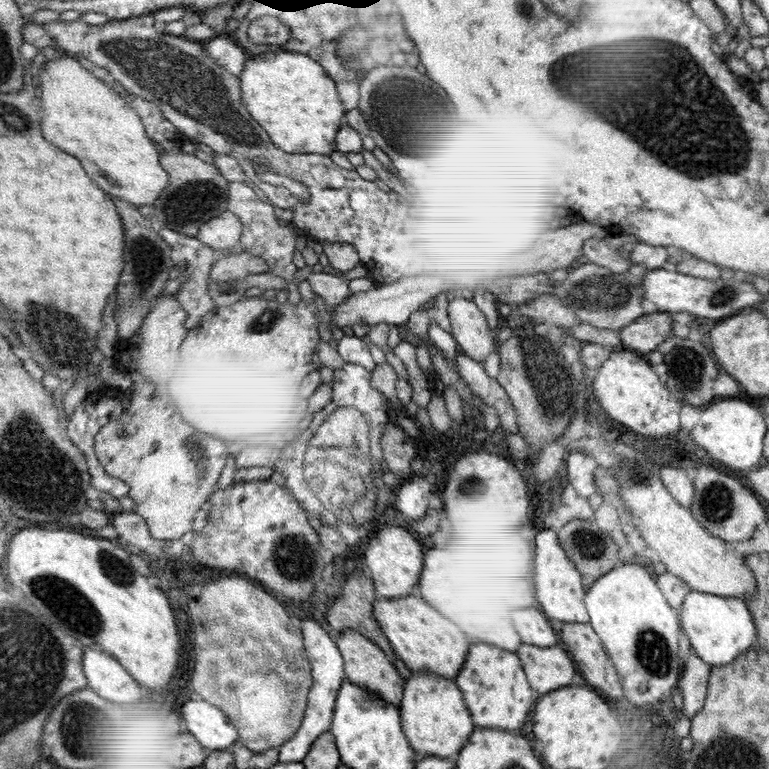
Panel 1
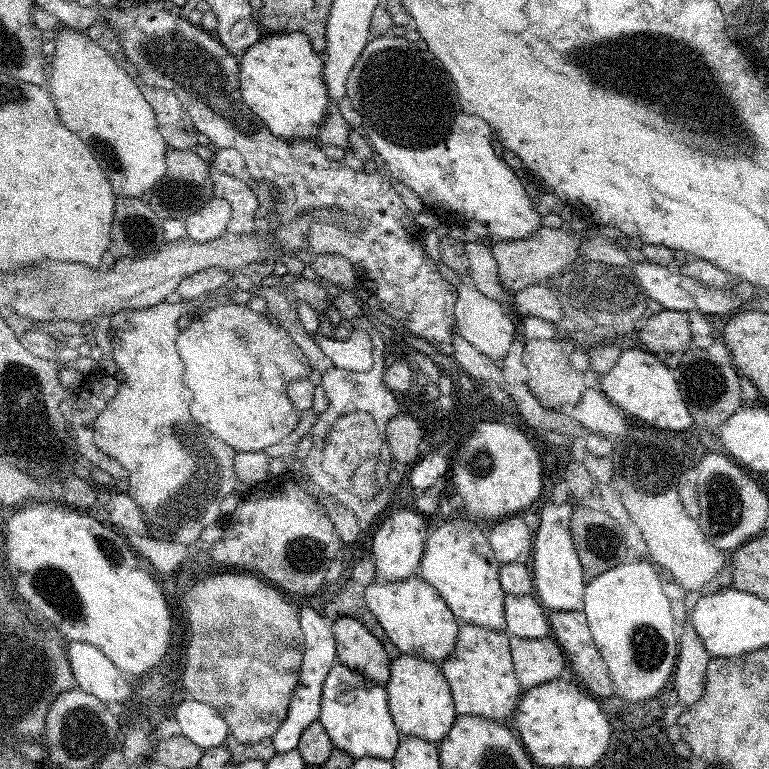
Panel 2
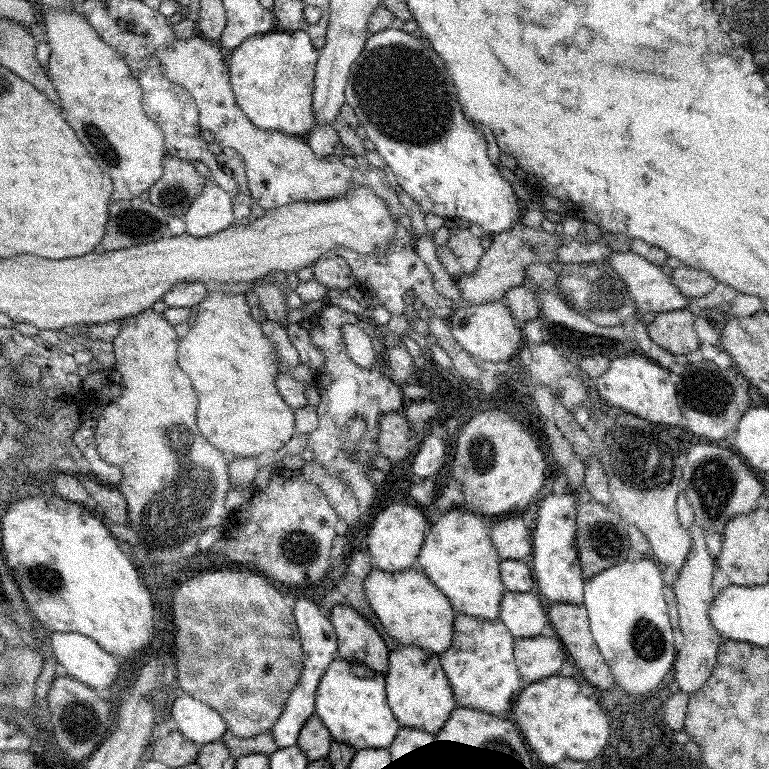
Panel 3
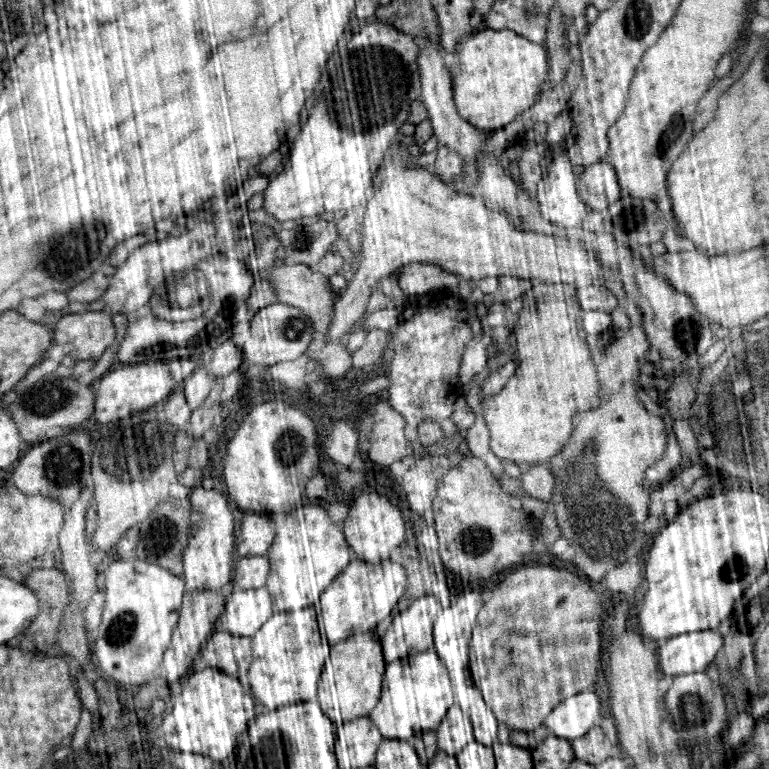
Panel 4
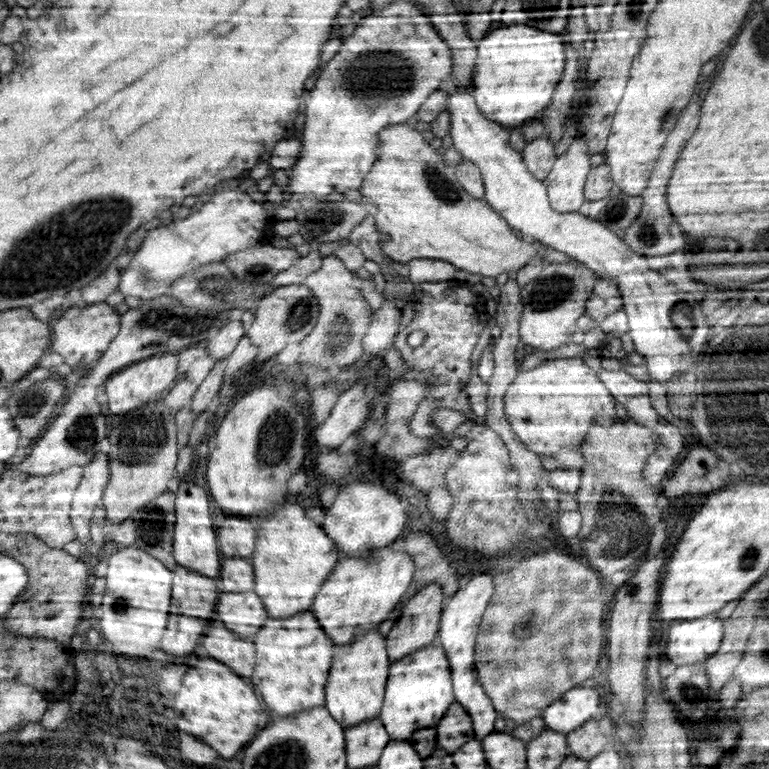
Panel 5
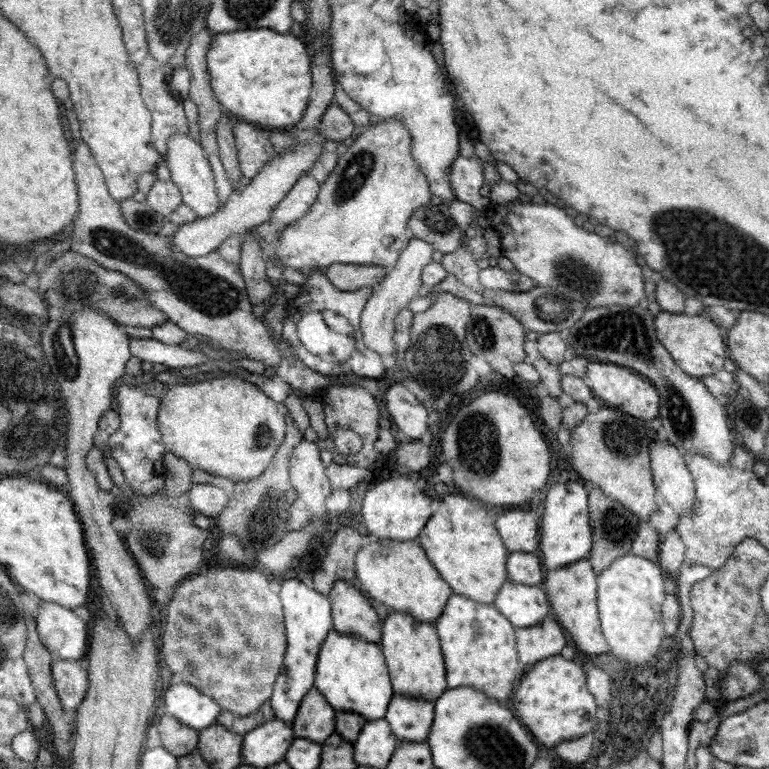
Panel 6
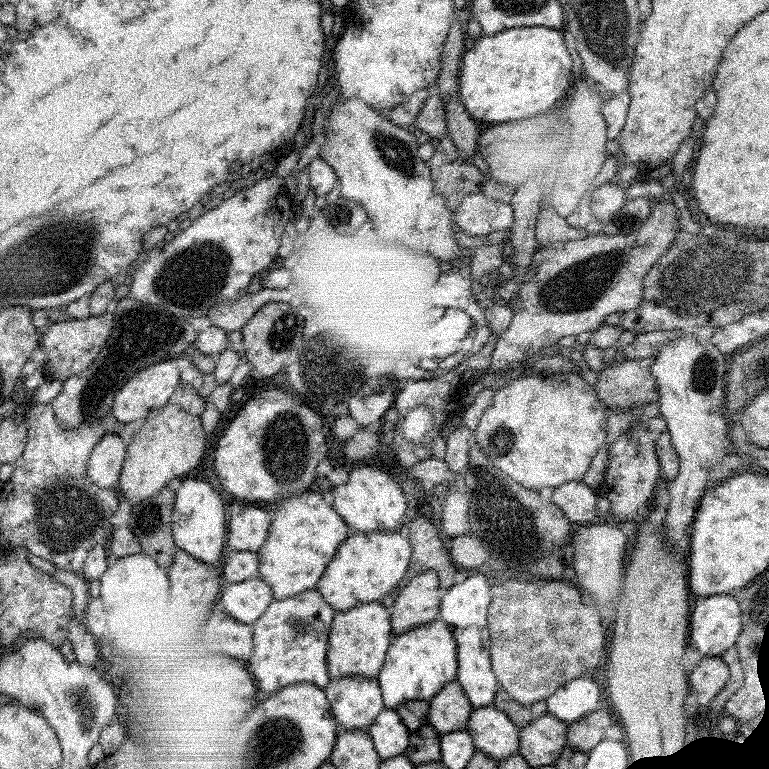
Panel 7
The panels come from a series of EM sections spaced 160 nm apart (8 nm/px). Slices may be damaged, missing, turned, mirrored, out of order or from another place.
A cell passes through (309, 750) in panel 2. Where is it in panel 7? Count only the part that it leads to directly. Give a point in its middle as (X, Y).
(447, 710)

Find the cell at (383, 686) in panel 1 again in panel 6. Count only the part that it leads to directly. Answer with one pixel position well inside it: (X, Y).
(353, 615)

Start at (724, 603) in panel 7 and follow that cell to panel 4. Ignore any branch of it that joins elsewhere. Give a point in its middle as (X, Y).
(689, 653)

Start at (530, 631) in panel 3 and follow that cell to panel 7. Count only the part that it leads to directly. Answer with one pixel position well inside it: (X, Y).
(245, 602)

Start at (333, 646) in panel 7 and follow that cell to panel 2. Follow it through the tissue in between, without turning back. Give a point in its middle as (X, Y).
(420, 702)

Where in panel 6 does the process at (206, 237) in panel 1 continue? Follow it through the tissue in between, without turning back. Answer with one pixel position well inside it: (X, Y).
(190, 166)

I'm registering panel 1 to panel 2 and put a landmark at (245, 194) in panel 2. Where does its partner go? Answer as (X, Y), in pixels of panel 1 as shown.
(255, 199)

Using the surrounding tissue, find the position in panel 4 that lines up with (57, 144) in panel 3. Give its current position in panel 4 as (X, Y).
(711, 144)

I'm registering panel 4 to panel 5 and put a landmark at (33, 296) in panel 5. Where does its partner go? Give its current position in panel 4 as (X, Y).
(30, 301)

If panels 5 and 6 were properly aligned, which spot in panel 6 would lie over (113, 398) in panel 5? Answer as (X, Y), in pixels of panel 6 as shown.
(659, 403)

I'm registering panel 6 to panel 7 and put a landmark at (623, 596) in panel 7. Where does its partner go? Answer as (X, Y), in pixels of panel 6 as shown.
(145, 596)

